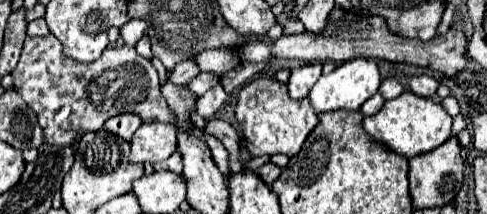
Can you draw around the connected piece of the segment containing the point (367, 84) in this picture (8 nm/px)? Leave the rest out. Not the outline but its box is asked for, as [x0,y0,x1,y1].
[309,58,381,114]

